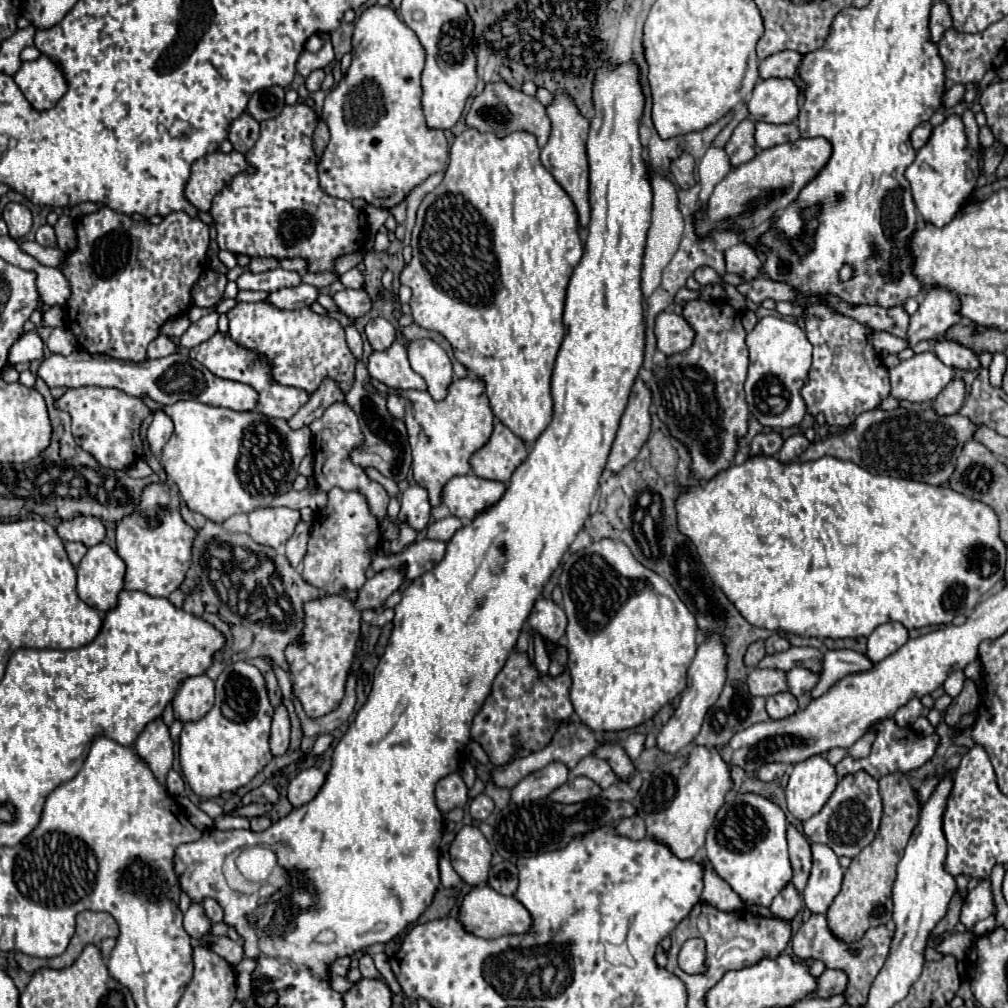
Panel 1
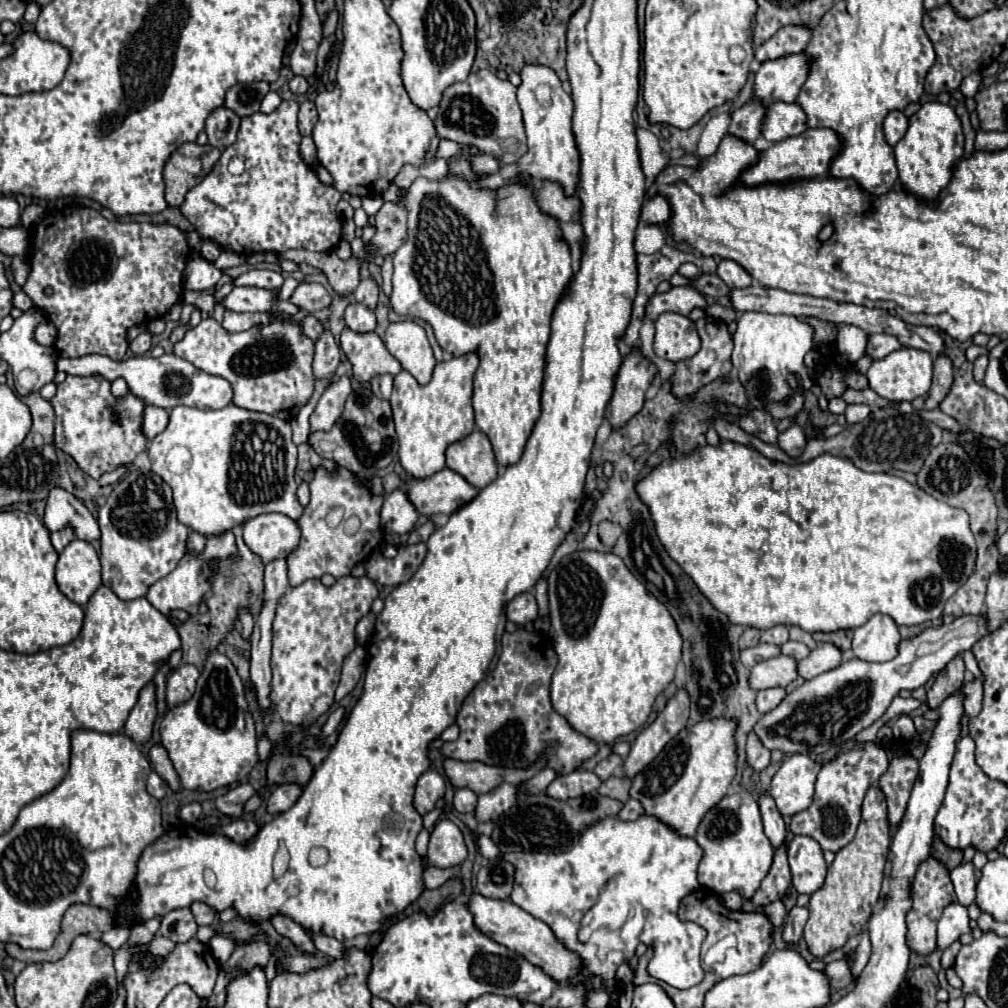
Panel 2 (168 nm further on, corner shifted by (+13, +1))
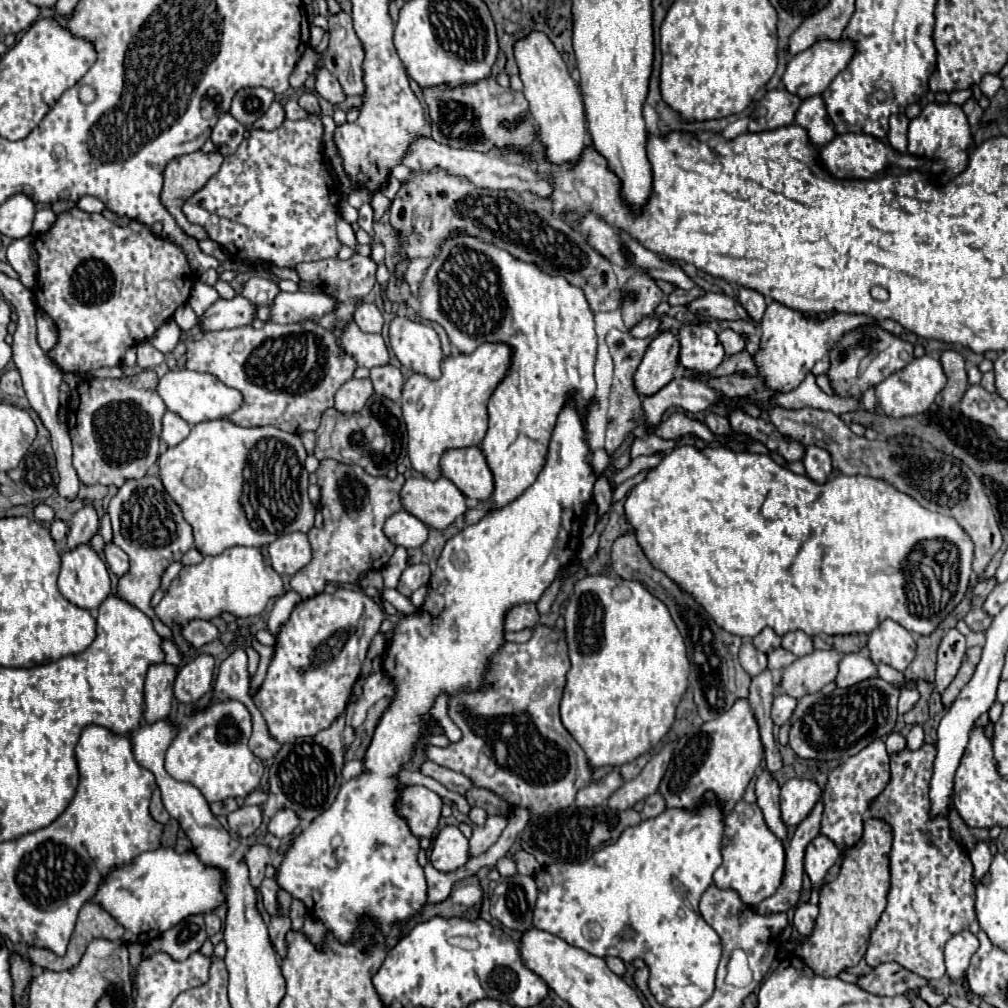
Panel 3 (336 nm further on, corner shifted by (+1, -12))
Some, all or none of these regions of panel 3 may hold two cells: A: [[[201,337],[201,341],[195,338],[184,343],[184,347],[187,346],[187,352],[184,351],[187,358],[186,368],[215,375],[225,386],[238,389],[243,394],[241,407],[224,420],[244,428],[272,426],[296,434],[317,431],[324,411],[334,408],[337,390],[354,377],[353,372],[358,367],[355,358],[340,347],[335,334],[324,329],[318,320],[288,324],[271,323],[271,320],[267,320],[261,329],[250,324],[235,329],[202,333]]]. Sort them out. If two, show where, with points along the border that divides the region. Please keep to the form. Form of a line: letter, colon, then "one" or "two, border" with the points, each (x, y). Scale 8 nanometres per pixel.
A: one

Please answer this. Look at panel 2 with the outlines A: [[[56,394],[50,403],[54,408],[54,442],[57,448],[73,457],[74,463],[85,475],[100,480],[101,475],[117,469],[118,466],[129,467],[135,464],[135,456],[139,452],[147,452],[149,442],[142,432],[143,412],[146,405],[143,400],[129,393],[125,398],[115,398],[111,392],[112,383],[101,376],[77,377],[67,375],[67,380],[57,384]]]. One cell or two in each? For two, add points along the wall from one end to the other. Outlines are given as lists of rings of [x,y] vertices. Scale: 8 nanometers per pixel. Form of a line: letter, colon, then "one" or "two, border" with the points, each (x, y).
A: one

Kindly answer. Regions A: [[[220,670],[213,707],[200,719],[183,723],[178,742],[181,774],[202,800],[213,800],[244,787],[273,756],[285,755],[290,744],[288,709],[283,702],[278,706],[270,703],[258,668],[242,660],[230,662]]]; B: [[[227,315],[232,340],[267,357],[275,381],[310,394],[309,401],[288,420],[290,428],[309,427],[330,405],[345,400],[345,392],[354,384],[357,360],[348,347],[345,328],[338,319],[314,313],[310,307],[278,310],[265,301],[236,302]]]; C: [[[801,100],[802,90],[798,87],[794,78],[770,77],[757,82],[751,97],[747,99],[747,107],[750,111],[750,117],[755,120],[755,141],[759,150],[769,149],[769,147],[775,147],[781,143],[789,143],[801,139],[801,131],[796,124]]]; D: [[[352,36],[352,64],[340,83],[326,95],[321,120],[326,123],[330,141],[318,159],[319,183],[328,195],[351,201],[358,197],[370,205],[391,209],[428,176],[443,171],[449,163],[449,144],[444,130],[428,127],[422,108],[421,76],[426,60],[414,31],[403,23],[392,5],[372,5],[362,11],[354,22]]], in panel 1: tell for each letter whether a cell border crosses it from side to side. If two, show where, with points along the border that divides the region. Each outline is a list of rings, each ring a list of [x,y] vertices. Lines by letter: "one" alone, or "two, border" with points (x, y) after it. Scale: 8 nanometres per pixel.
A: two, border (275, 706), (271, 712), (268, 737), (268, 746), (273, 755)
B: two, border (344, 392), (337, 379), (327, 376), (310, 394)
C: two, border (755, 122), (757, 120), (764, 120), (775, 123), (790, 121), (795, 123)
D: one

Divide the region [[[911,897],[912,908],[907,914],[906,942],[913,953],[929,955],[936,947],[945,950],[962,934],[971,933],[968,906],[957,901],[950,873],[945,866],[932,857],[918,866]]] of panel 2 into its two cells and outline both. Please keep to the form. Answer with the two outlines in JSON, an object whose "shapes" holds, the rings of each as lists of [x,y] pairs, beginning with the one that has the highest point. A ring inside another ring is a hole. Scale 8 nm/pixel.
{"shapes":[[[[932,857],[921,863],[914,878],[911,897],[913,904],[906,918],[906,942],[913,953],[929,955],[936,948],[937,926],[944,908],[957,901],[950,873],[945,866]]],[[[958,901],[949,904],[944,908],[939,920],[936,932],[936,947],[945,950],[962,934],[971,933],[968,906],[960,904]]]]}

